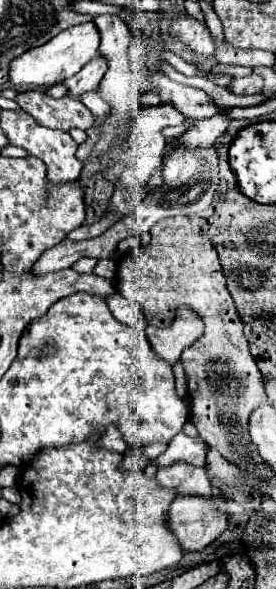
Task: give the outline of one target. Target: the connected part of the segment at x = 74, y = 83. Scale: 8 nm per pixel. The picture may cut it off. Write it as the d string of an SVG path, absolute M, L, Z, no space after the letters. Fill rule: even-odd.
M103 55L95 57L91 63L87 63L77 75L73 75L71 79L63 81L63 85L69 89L69 97L73 99L79 99L89 93L89 91L97 91L99 87L99 81L103 79L107 71L107 61L103 59Z

